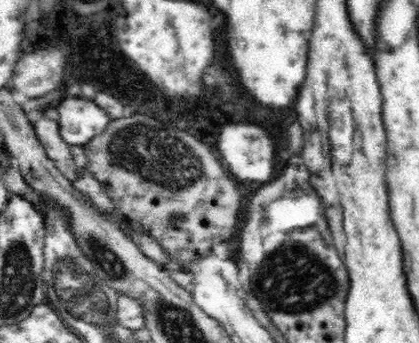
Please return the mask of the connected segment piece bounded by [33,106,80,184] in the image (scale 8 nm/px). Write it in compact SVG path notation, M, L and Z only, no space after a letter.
M50 106L41 108L39 111L42 116L33 125L36 136L54 164L66 175L68 180L75 184L80 178L78 178L76 163L72 159L69 144L60 134L58 120Z

